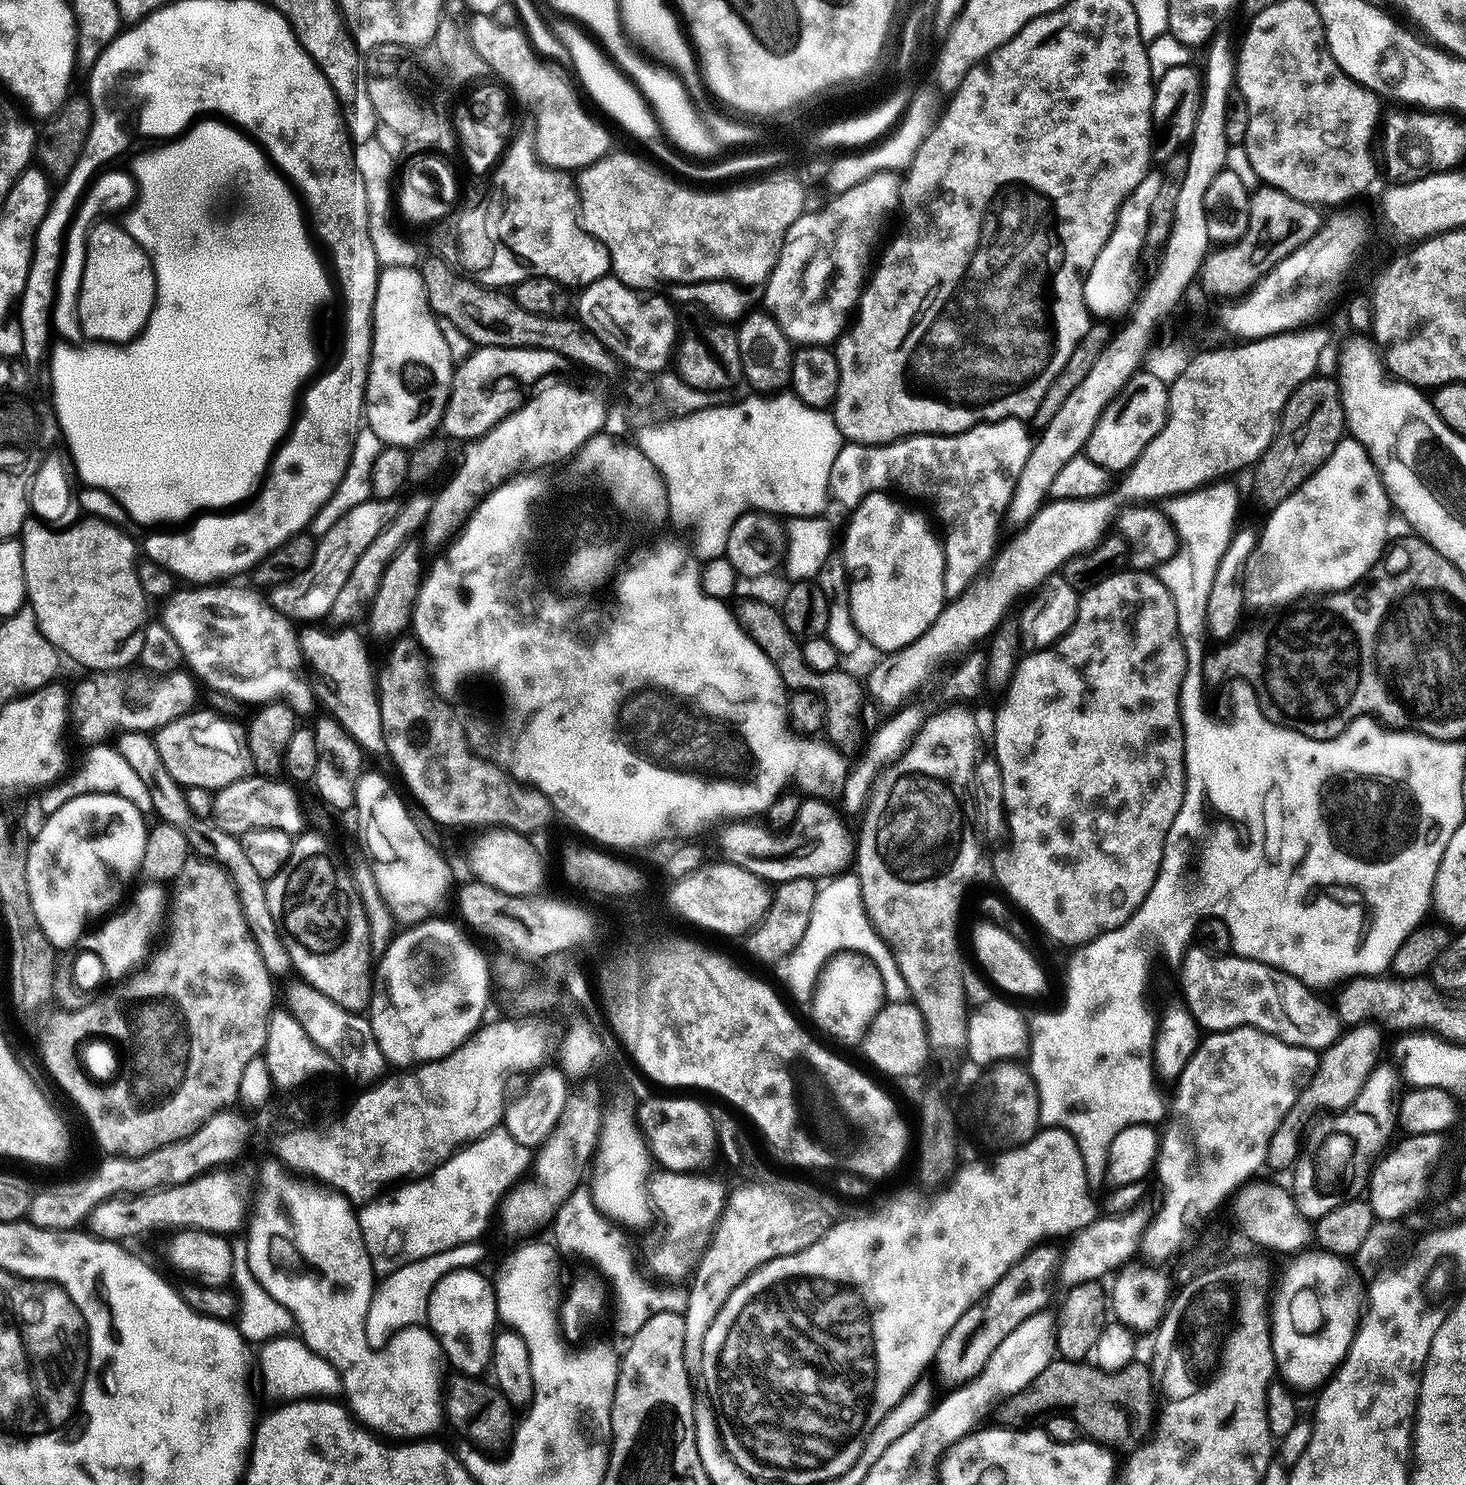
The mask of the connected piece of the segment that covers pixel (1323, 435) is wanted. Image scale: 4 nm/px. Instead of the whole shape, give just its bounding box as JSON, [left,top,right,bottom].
[1252,374,1346,510]

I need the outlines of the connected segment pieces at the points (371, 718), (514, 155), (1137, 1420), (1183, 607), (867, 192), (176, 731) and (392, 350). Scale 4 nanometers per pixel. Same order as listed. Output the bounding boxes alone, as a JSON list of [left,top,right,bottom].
[[299,626,387,753],[486,135,612,286],[995,1359,1158,1450],[1156,478,1240,653],[762,170,901,346],[154,710,253,790],[364,266,454,449]]

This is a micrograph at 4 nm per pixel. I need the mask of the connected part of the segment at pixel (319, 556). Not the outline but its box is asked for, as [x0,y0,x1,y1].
[268,497,402,624]

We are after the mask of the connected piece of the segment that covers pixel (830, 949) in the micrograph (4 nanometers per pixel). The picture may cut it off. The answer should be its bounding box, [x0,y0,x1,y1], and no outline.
[782,874,902,1006]

